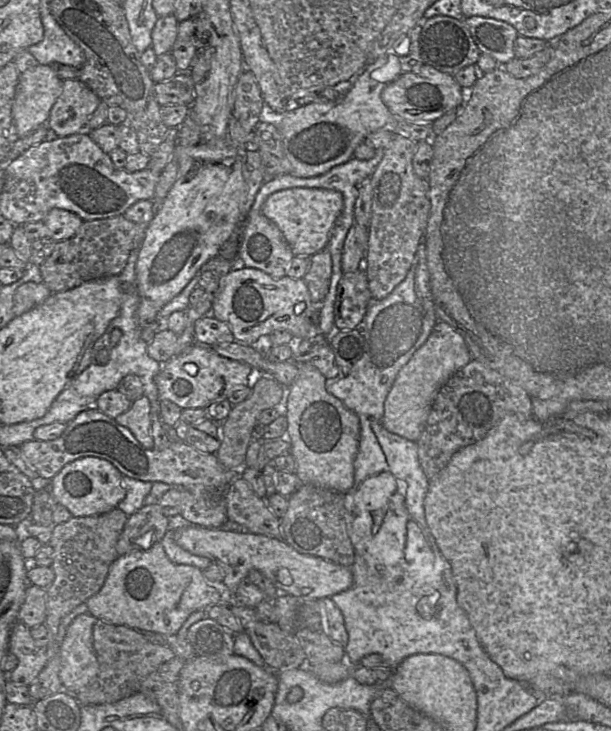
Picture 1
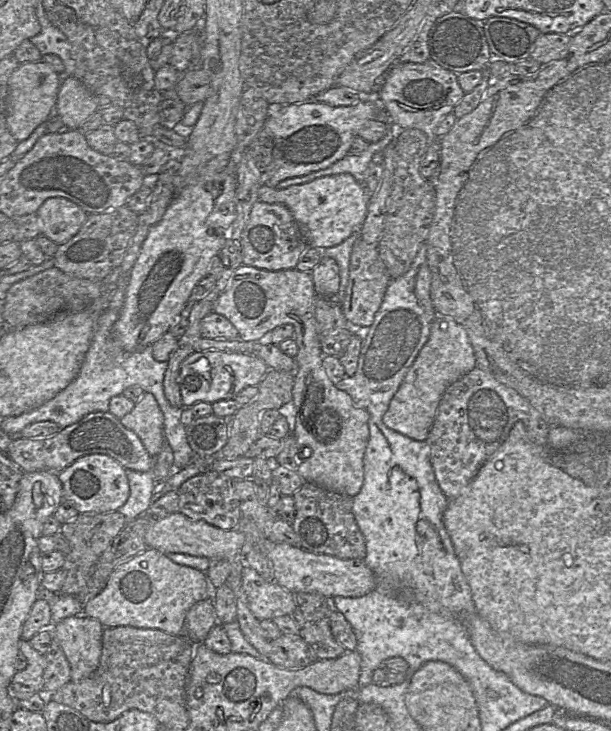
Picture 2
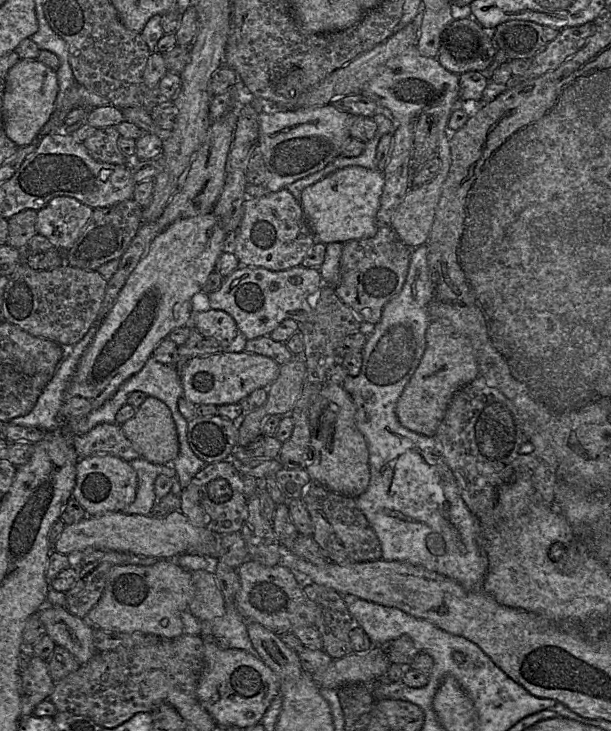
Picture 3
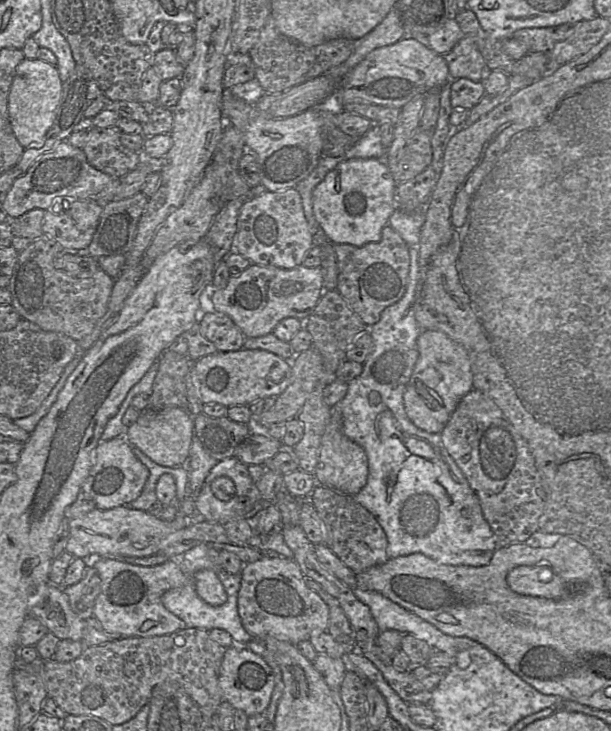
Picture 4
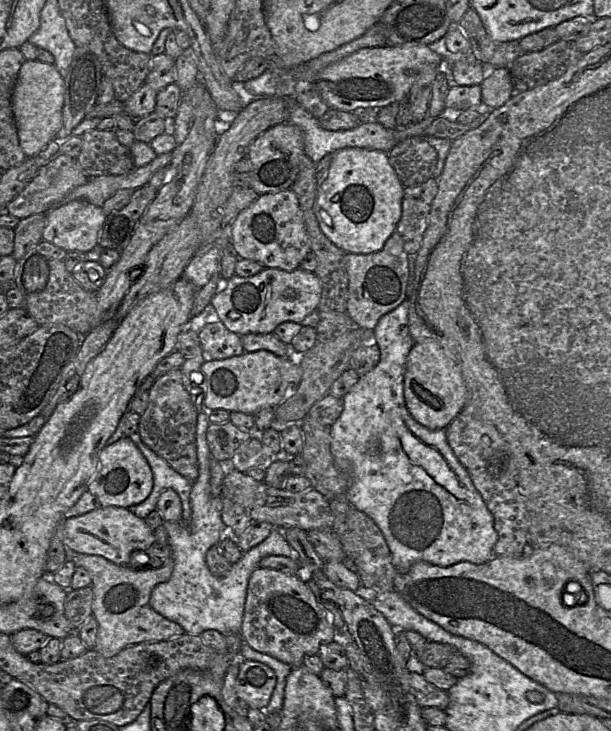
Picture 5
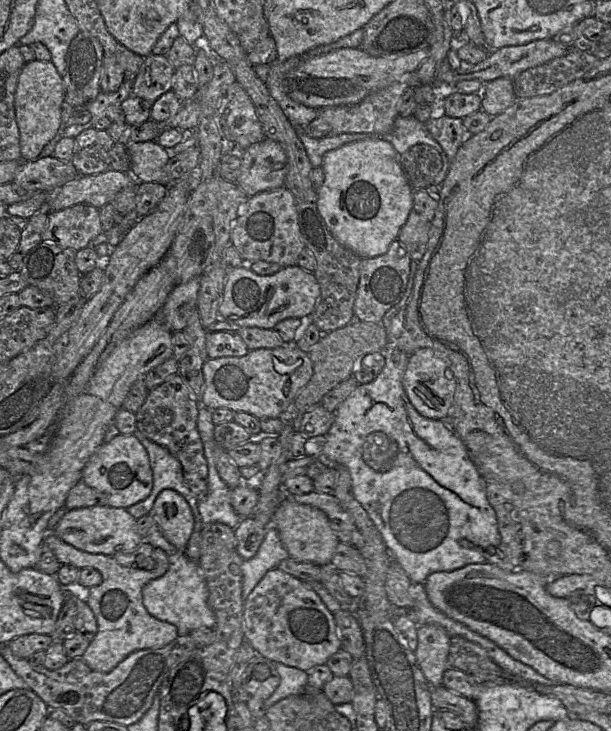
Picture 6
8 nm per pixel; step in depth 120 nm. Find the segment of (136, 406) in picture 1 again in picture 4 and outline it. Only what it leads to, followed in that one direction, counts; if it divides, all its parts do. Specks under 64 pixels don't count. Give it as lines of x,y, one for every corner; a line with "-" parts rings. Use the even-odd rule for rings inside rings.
147,407
140,411
137,421
125,432
128,442
137,446
157,464
166,467
180,467
186,463
190,454
193,434
193,417
179,407
167,407
158,411

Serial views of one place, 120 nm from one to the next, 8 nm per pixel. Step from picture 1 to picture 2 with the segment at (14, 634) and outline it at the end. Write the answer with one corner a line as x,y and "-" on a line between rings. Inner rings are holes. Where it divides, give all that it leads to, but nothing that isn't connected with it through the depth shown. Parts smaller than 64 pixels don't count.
21,639
19,651
26,657
27,666
24,670
16,672
11,680
11,693
15,700
42,693
46,668
45,655
36,651
30,641

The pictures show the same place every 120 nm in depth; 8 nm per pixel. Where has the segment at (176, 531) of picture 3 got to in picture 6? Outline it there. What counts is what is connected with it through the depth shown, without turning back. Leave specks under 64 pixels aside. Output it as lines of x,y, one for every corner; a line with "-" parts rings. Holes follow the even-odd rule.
96,505
68,511
59,520
53,532
78,550
112,556
117,552
134,550
144,541
137,533
136,520
126,508

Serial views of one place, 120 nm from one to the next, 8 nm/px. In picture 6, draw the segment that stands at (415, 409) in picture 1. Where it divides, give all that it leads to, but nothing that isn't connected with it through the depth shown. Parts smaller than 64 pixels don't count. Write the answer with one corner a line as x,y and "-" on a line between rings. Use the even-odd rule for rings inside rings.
422,348
411,354
403,385
409,401
422,416
447,421
454,401
456,380
445,354
432,348

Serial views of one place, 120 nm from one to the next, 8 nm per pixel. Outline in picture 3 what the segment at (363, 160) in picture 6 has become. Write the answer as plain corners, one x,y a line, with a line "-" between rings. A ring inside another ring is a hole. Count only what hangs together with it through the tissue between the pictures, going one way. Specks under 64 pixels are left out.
348,166
306,187
300,204
316,240
328,244
374,237
379,228
376,217
384,183
382,171

